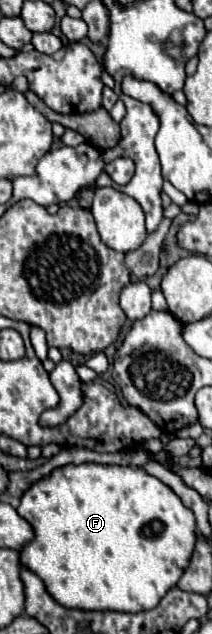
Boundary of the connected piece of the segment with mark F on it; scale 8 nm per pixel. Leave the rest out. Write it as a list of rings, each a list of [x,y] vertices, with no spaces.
[[[66,464],[62,468],[54,468],[48,476],[36,480],[30,484],[30,488],[22,494],[20,498],[20,506],[16,508],[18,514],[34,528],[34,540],[30,540],[28,544],[22,546],[20,550],[20,562],[22,566],[30,568],[36,576],[42,578],[42,582],[46,584],[46,590],[50,592],[50,596],[54,596],[54,600],[66,608],[78,608],[78,610],[118,610],[118,612],[142,612],[142,610],[150,610],[156,608],[160,598],[176,586],[176,582],[180,580],[184,568],[188,566],[190,554],[194,550],[194,542],[196,542],[196,522],[194,522],[194,514],[190,512],[190,508],[184,506],[182,498],[168,488],[164,482],[160,482],[158,478],[150,476],[146,470],[142,468],[132,468],[132,466],[104,466],[104,464]]]

